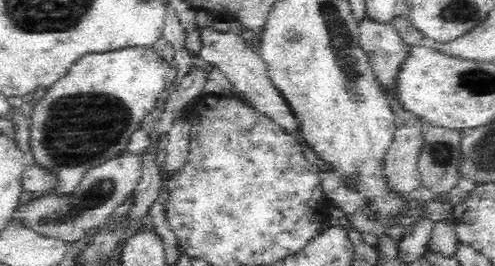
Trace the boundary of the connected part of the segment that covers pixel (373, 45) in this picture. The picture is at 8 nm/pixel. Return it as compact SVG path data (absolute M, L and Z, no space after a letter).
M368 17L359 23L359 32L359 44L364 50L364 55L368 58L368 65L372 70L372 74L374 74L374 80L376 80L385 95L388 93L394 99L399 99L398 80L403 63L410 55L409 45L404 43L404 40L398 35L392 24L372 22Z

